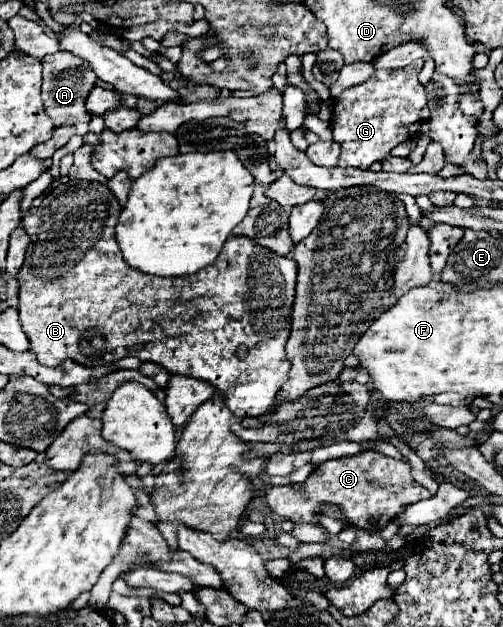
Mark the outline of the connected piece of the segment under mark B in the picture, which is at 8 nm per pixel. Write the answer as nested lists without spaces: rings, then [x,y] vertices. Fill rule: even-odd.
[[[82,182],[82,184],[64,184],[56,186],[52,192],[44,194],[42,202],[38,208],[32,208],[30,214],[22,218],[22,226],[30,236],[30,244],[26,248],[26,260],[20,272],[16,274],[16,280],[20,282],[20,294],[18,294],[18,312],[20,312],[20,322],[22,330],[26,332],[30,340],[30,350],[36,352],[36,358],[44,366],[54,366],[64,362],[66,358],[84,364],[84,366],[104,366],[110,362],[118,362],[124,356],[136,356],[142,362],[156,362],[164,366],[170,374],[182,374],[182,376],[192,376],[210,382],[224,398],[228,408],[236,416],[262,416],[274,406],[276,392],[284,386],[290,362],[284,354],[284,344],[288,338],[288,316],[292,312],[292,296],[294,296],[294,286],[296,286],[296,262],[290,256],[280,256],[276,252],[270,252],[268,248],[256,244],[252,238],[246,236],[230,236],[224,242],[224,248],[220,256],[208,264],[208,268],[202,268],[196,272],[196,276],[148,276],[144,272],[138,272],[132,268],[128,262],[124,262],[120,254],[120,246],[114,236],[114,228],[118,222],[118,216],[122,212],[122,206],[118,204],[116,196],[108,190],[106,184],[100,182]]]

